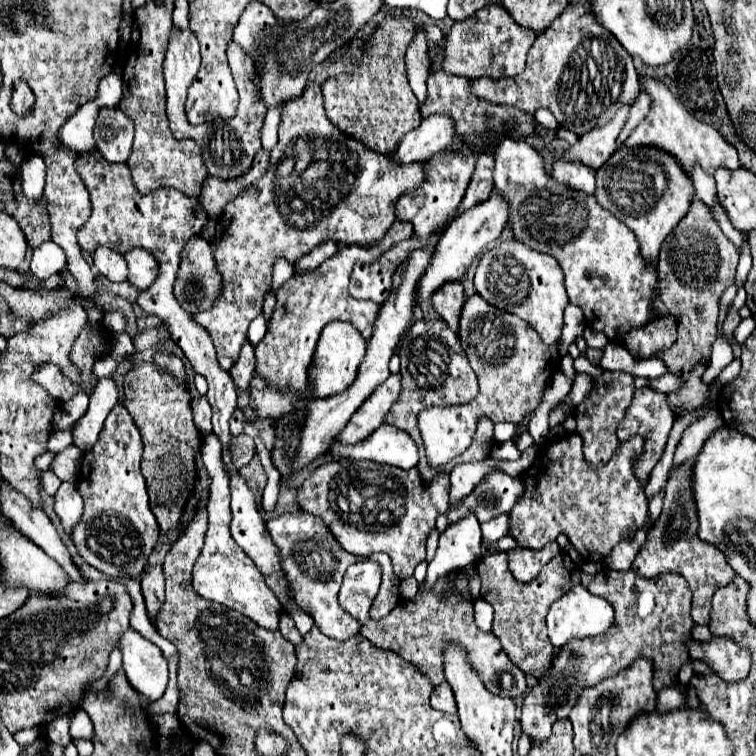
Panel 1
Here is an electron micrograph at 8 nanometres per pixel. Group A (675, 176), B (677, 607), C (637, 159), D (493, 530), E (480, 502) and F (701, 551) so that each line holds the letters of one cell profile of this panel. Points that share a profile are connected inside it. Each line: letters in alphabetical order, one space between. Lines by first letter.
A C
B
D
E
F

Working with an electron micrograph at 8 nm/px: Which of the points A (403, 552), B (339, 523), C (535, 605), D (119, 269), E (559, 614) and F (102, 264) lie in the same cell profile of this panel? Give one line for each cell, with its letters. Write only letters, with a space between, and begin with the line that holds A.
A B
C
D F
E

